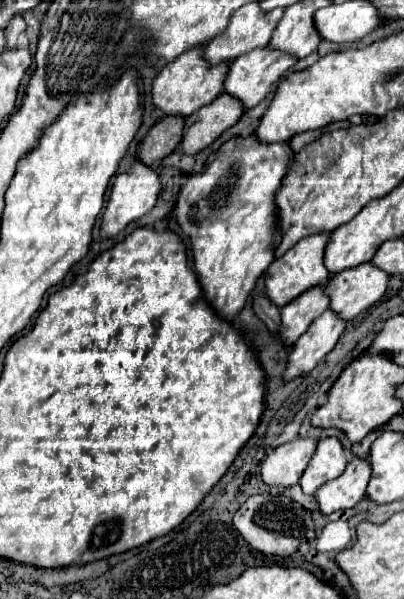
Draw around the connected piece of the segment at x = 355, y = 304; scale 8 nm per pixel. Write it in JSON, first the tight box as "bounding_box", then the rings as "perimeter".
{"bounding_box":[324,262,388,320],"perimeter":[[[370,262],[332,276],[324,288],[330,298],[330,310],[340,320],[352,320],[382,298],[388,278],[386,272],[380,272]]]}

